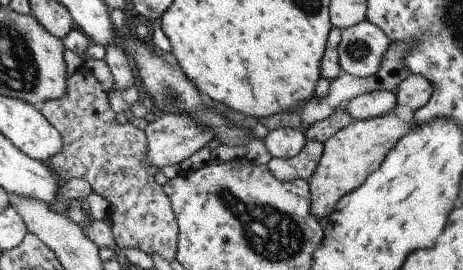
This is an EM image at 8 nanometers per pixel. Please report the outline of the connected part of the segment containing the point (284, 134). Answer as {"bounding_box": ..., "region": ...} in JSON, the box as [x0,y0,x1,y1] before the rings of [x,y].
{"bounding_box":[264,128,306,158],"region":[[[277,128],[267,131],[264,144],[267,151],[276,158],[292,158],[306,144],[303,131],[297,128]]]}

